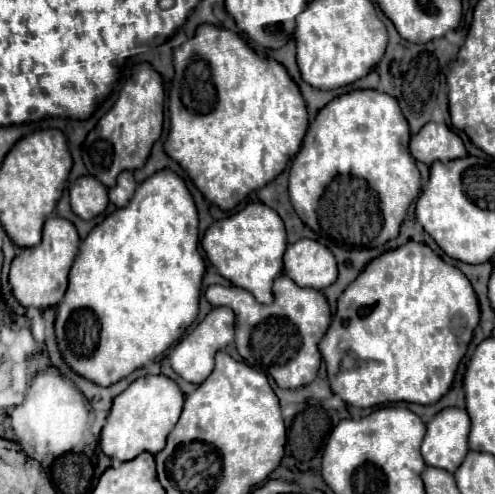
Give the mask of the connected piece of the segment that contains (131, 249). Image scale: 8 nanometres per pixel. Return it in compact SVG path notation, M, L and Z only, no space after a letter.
M164 168L138 184L128 206L106 216L80 244L80 254L70 270L66 296L56 312L56 338L66 364L80 376L100 386L110 386L132 370L142 368L170 348L196 320L204 258L198 250L198 212L184 180Z

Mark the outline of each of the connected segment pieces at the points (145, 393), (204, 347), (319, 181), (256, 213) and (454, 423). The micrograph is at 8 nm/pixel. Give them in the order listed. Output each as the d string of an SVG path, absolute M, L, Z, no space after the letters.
M144 376L134 380L122 394L114 398L112 410L100 434L100 448L106 456L116 460L132 460L140 452L156 454L166 446L170 430L180 418L184 394L178 384L168 376Z
M218 306L218 308L212 308L208 312L208 316L188 334L184 336L170 352L170 364L174 368L174 372L178 372L184 380L188 382L194 382L194 384L200 384L204 382L210 372L214 370L214 354L222 348L226 348L230 342L234 340L234 312L230 308L224 308L224 306Z
M352 90L330 100L310 124L302 148L290 168L290 200L296 214L318 236L334 244L354 248L374 248L398 236L410 202L420 194L420 172L408 152L410 128L396 98L378 90Z
M250 202L238 214L216 220L206 230L202 238L202 248L216 270L234 286L248 290L262 304L270 304L274 300L272 282L276 276L282 274L286 230L282 218L270 206L262 202Z
M464 408L440 410L430 422L422 442L422 456L428 466L454 472L468 452L470 416Z

